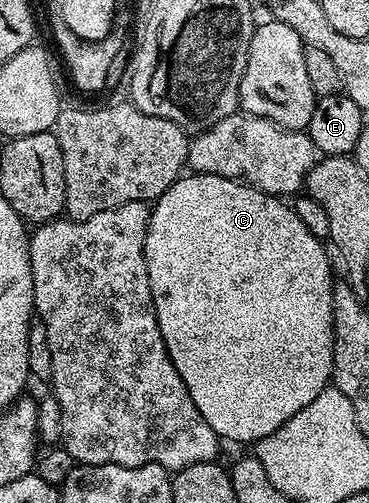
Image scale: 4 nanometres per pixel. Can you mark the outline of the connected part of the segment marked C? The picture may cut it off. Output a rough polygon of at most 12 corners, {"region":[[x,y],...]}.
{"region":[[284,199],[149,214],[167,354],[222,441],[333,375],[333,268]]}

